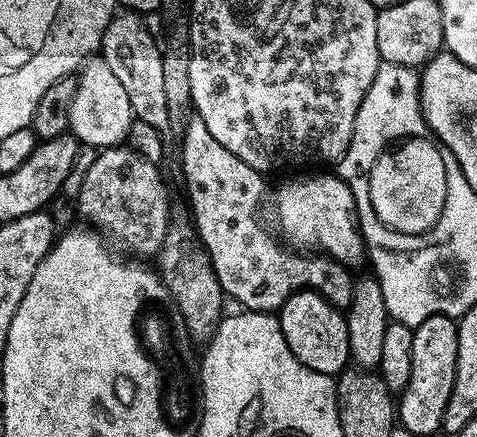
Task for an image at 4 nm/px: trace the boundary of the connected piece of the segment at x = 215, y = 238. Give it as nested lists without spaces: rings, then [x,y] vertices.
[[[198,115],[192,116],[186,131],[181,134],[181,141],[183,141],[183,173],[187,179],[187,195],[191,199],[190,216],[224,294],[230,300],[232,297],[239,304],[236,306],[244,310],[275,313],[294,293],[298,293],[301,289],[314,289],[335,309],[346,311],[351,306],[356,282],[356,278],[351,277],[352,270],[348,266],[326,255],[308,255],[303,251],[292,251],[278,236],[275,238],[269,230],[263,229],[262,223],[259,222],[259,204],[263,201],[264,174],[249,167],[249,163],[237,159],[233,151],[221,147],[221,143],[217,143],[217,139],[209,135],[209,127],[205,127],[205,123]]]

